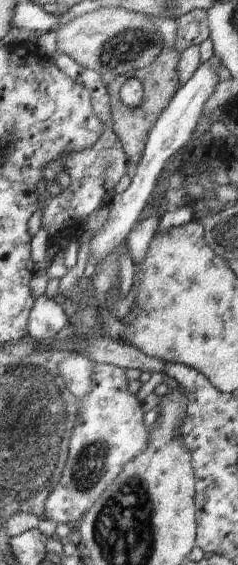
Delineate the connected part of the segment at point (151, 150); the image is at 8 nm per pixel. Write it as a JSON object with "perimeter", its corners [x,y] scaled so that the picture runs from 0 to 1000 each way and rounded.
{"perimeter":[[[903,97],[866,112],[853,112],[811,136],[727,168],[710,186],[689,191],[685,200],[668,204],[668,211],[634,225],[601,264],[592,287],[580,290],[576,306],[555,317],[550,327],[508,345],[487,343],[466,358],[450,359],[445,368],[458,372],[450,391],[382,423],[378,450],[387,448],[408,464],[433,460],[458,448],[471,448],[475,442],[529,428],[538,414],[592,388],[592,373],[609,370],[609,363],[639,349],[643,335],[651,335],[689,294],[723,276],[735,276],[798,251],[803,239],[828,225],[845,200],[853,200],[861,179],[887,172],[912,147],[924,143],[912,136],[912,119],[920,115],[933,113]]]}

